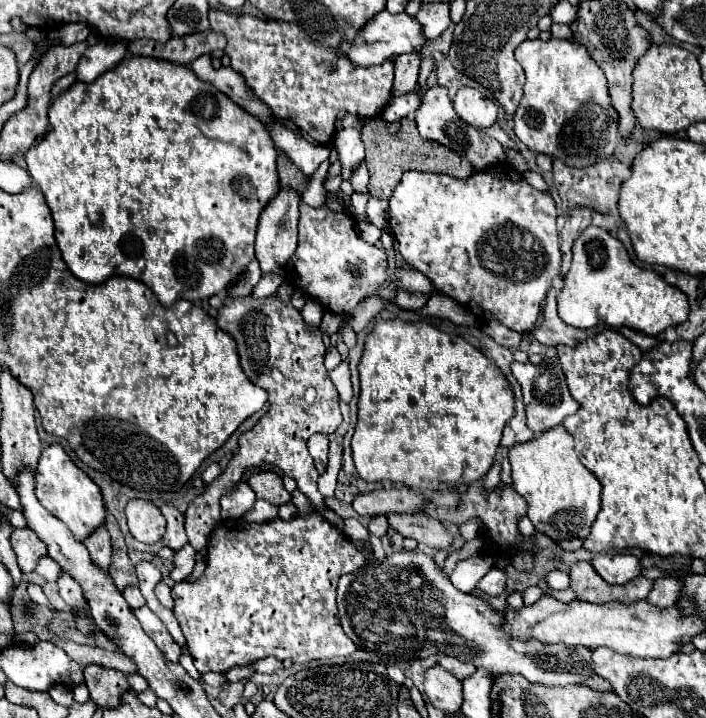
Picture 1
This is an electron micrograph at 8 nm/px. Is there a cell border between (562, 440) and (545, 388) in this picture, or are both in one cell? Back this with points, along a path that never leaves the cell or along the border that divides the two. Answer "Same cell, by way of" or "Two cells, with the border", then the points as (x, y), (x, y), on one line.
Two cells, with the border (537, 436), (540, 435), (540, 433), (546, 432), (547, 430), (550, 430), (551, 428), (557, 427), (559, 426), (559, 424), (562, 424)

